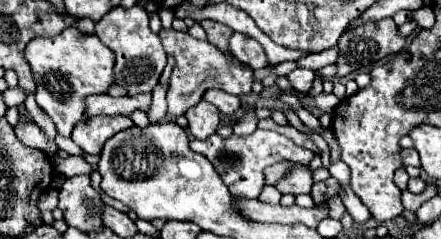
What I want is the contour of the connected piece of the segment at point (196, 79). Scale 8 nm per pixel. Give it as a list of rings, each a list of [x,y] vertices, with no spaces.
[[[162,30],[160,40],[170,56],[174,56],[176,66],[170,76],[170,86],[168,86],[168,114],[172,116],[182,116],[188,108],[196,106],[202,100],[202,94],[208,88],[220,88],[228,94],[242,96],[252,90],[254,82],[254,70],[236,58],[226,56],[222,50],[218,50],[214,44],[208,40],[194,40],[188,32],[176,32],[176,30]]]

